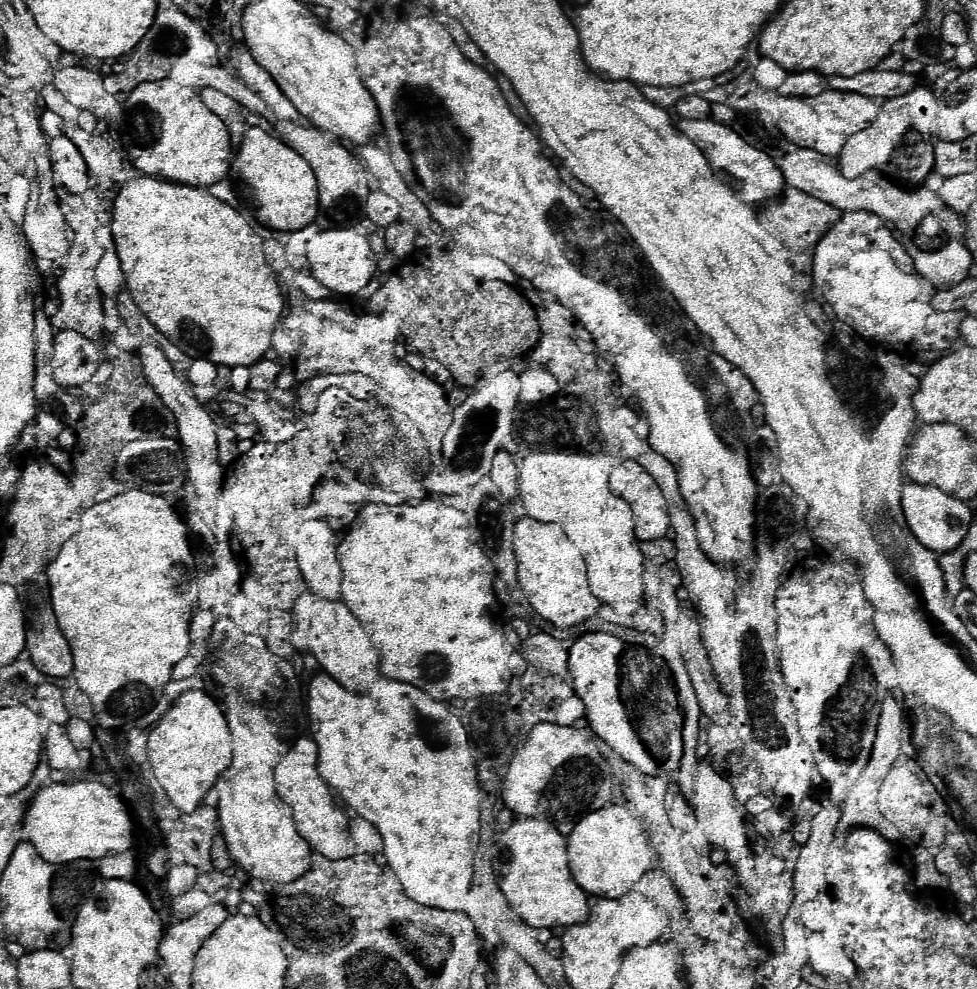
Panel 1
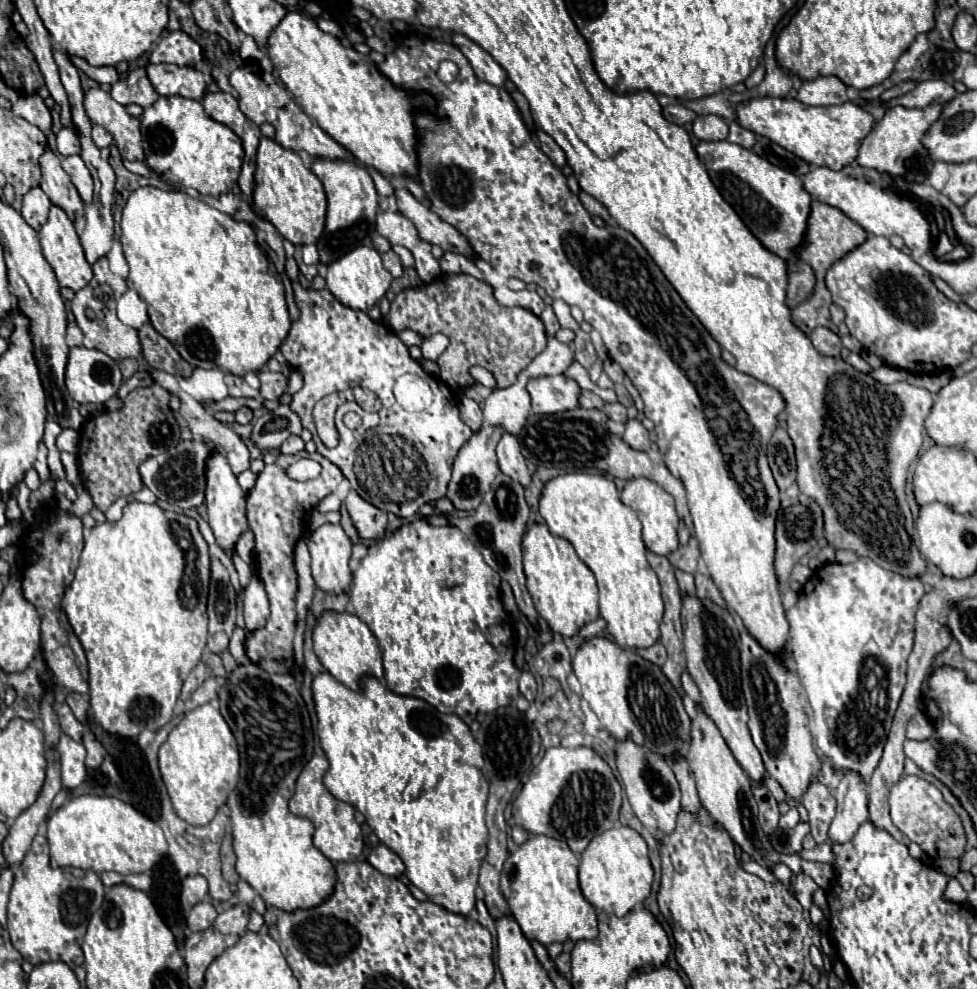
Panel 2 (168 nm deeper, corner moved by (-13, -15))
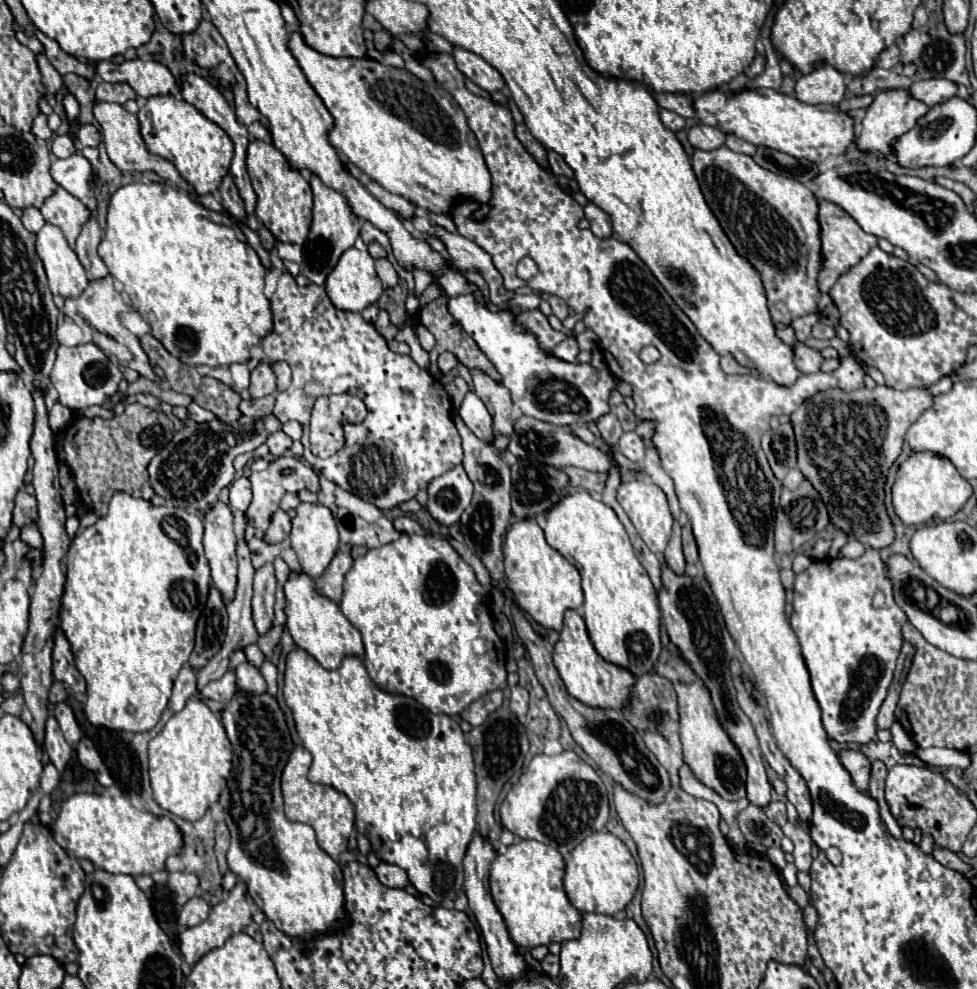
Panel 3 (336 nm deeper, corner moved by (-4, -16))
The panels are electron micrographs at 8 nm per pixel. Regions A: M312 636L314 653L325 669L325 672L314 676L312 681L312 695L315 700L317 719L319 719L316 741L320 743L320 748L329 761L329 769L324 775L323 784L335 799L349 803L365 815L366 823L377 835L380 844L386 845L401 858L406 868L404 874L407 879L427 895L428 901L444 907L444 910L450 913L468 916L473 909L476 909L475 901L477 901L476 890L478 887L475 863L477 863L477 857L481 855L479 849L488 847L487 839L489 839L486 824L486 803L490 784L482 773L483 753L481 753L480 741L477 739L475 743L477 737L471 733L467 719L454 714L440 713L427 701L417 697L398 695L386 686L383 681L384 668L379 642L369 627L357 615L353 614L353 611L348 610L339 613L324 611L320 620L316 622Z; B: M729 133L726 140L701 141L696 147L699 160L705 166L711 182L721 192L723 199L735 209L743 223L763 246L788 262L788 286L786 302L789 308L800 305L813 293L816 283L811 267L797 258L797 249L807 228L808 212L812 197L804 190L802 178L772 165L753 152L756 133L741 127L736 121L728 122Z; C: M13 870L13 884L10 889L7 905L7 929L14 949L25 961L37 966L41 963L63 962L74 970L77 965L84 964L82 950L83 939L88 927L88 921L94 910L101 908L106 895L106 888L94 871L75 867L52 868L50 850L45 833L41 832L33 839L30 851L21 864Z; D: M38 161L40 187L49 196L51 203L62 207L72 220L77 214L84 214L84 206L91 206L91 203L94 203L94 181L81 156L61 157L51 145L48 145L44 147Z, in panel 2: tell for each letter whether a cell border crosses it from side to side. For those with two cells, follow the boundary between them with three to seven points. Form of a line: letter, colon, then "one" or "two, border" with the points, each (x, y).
A: two, border (325, 672), (353, 689), (357, 689), (368, 675), (382, 681)
B: two, border (725, 140), (738, 144), (751, 149)
C: one
D: two, border (61, 157), (60, 165), (84, 205)

